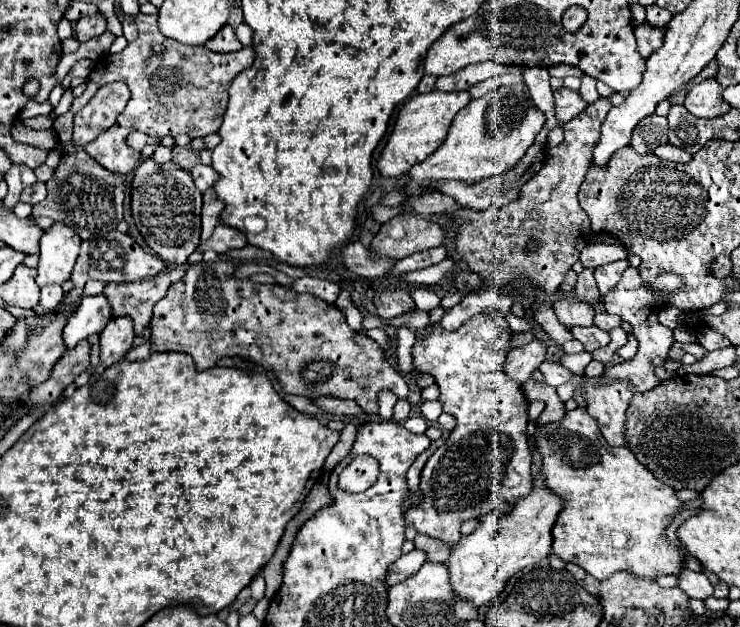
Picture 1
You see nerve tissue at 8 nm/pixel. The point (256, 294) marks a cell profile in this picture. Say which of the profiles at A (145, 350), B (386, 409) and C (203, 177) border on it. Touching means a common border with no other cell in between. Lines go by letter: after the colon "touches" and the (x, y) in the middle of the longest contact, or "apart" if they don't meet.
A: touches (151, 345)
B: touches (378, 393)
C: apart

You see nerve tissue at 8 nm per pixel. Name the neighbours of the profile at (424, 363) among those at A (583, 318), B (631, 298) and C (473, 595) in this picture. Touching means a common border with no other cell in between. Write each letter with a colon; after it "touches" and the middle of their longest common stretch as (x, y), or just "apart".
A: apart
B: apart
C: touches (519, 496)

